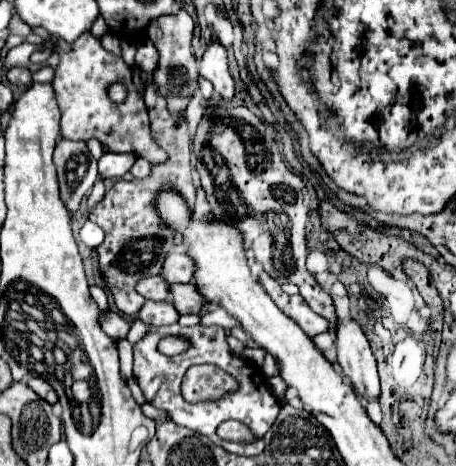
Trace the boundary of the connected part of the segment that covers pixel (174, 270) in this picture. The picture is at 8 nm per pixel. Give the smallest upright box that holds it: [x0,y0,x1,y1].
[163,252,197,284]

